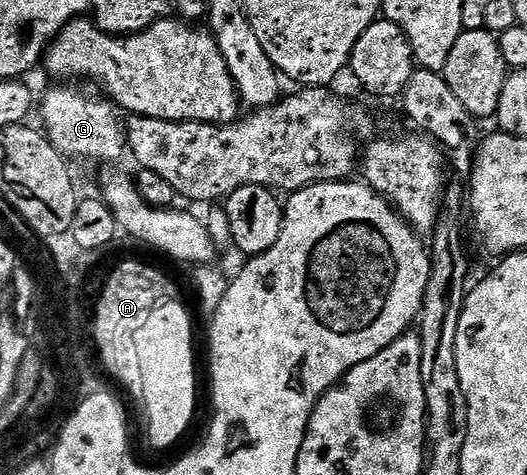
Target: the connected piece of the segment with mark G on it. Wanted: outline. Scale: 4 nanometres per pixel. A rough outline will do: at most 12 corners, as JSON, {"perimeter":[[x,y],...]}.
{"perimeter":[[79,86],[43,96],[51,145],[68,161],[125,156],[114,104]]}

